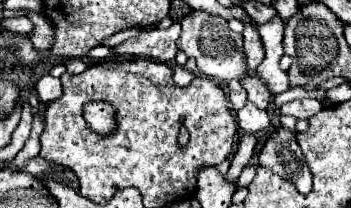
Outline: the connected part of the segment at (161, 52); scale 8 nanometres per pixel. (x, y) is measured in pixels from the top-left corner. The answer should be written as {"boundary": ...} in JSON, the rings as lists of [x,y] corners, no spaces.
{"boundary":[[[171,24],[165,30],[153,28],[143,34],[125,40],[115,50],[119,56],[145,56],[161,62],[171,62],[177,54],[177,38],[181,32],[181,24]]]}

